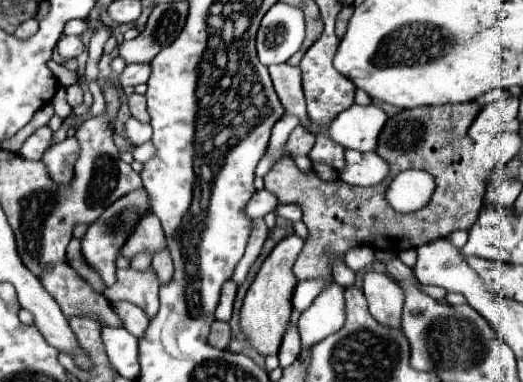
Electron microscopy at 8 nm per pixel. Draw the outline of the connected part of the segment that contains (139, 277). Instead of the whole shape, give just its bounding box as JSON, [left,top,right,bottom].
[104,268,158,320]

